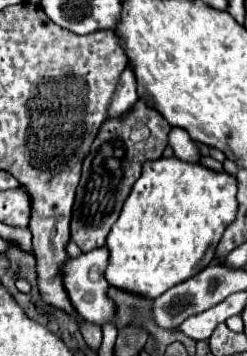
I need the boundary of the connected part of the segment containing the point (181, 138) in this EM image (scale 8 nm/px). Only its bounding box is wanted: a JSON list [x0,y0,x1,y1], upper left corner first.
[169,127,201,163]

